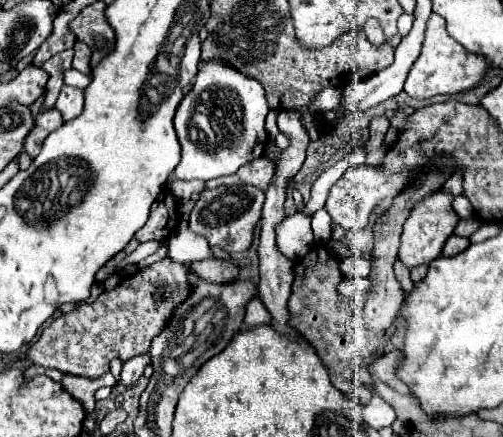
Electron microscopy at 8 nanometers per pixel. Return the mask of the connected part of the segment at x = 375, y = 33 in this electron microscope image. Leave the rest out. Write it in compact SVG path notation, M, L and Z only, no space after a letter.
M370 18L366 21L363 31L373 45L380 46L385 42L383 30L379 22L374 18Z

